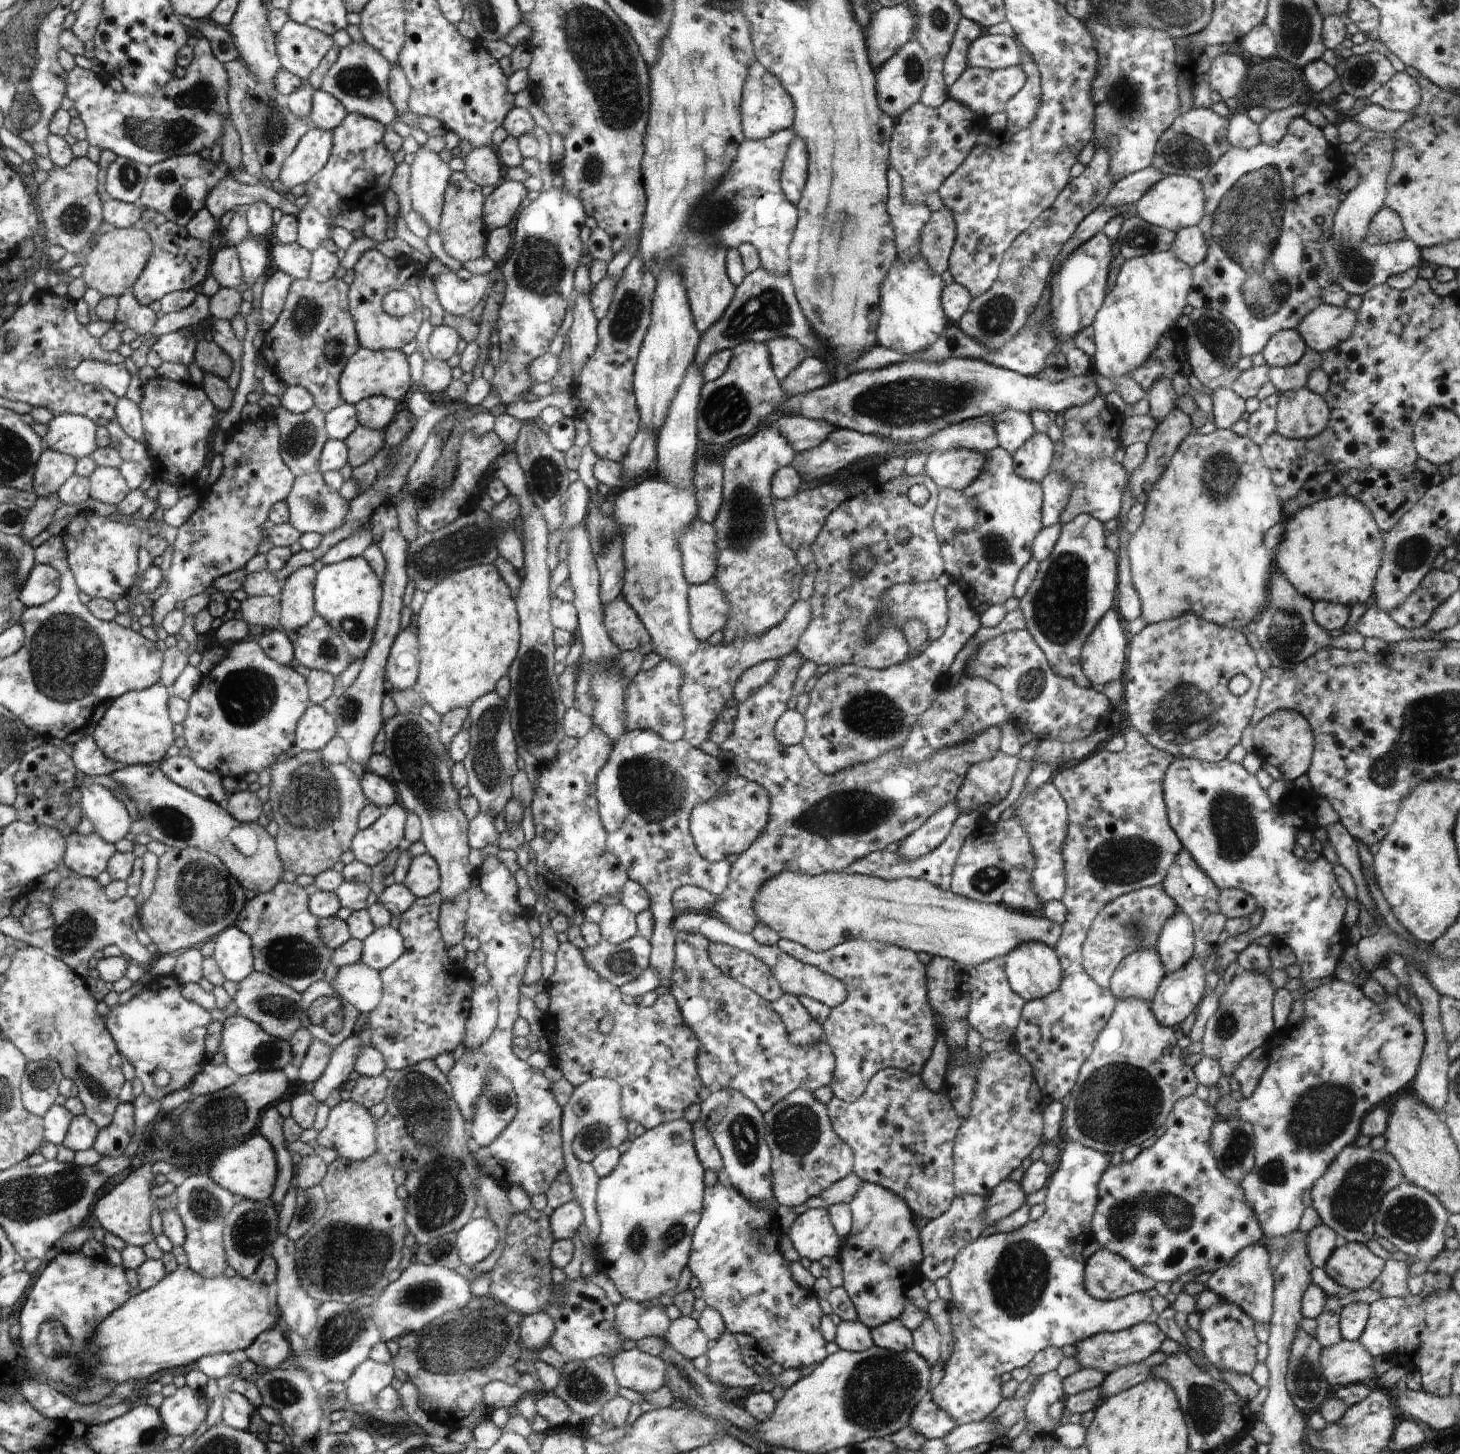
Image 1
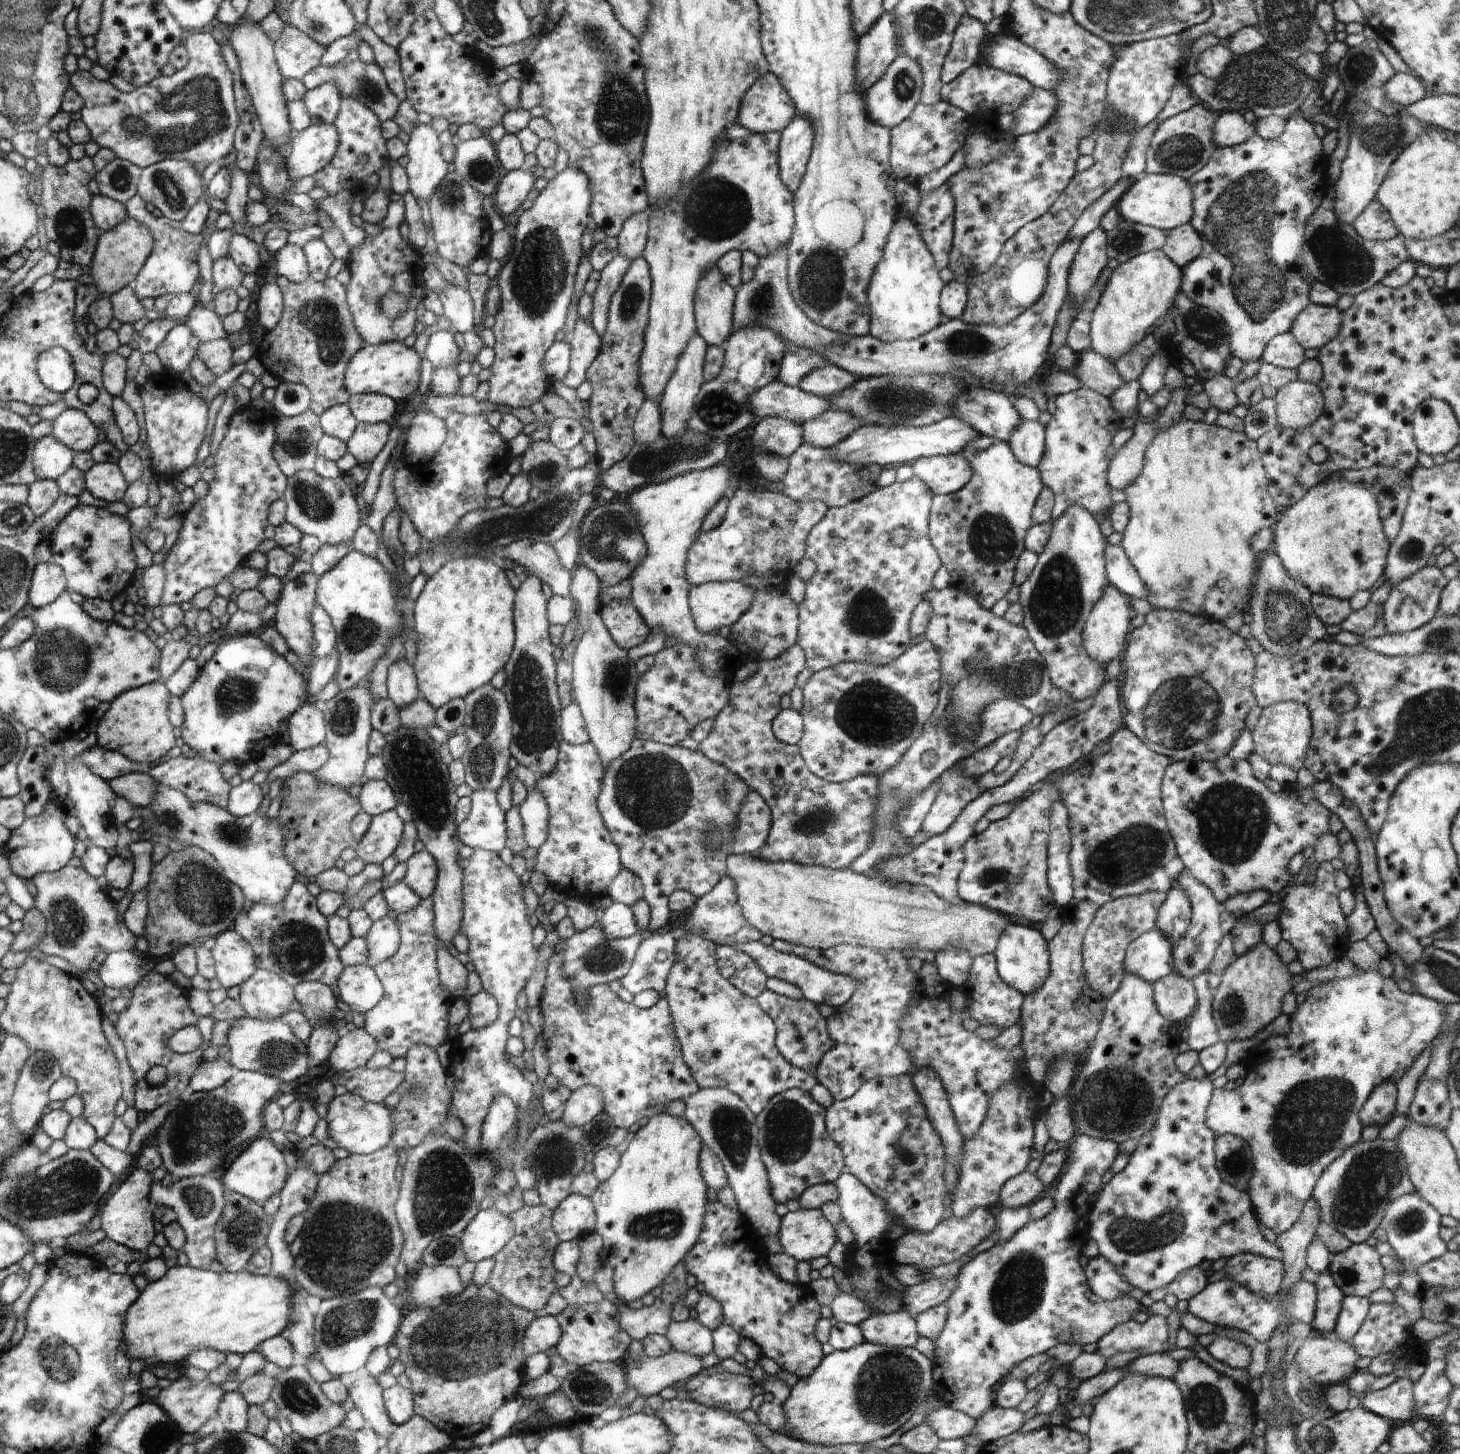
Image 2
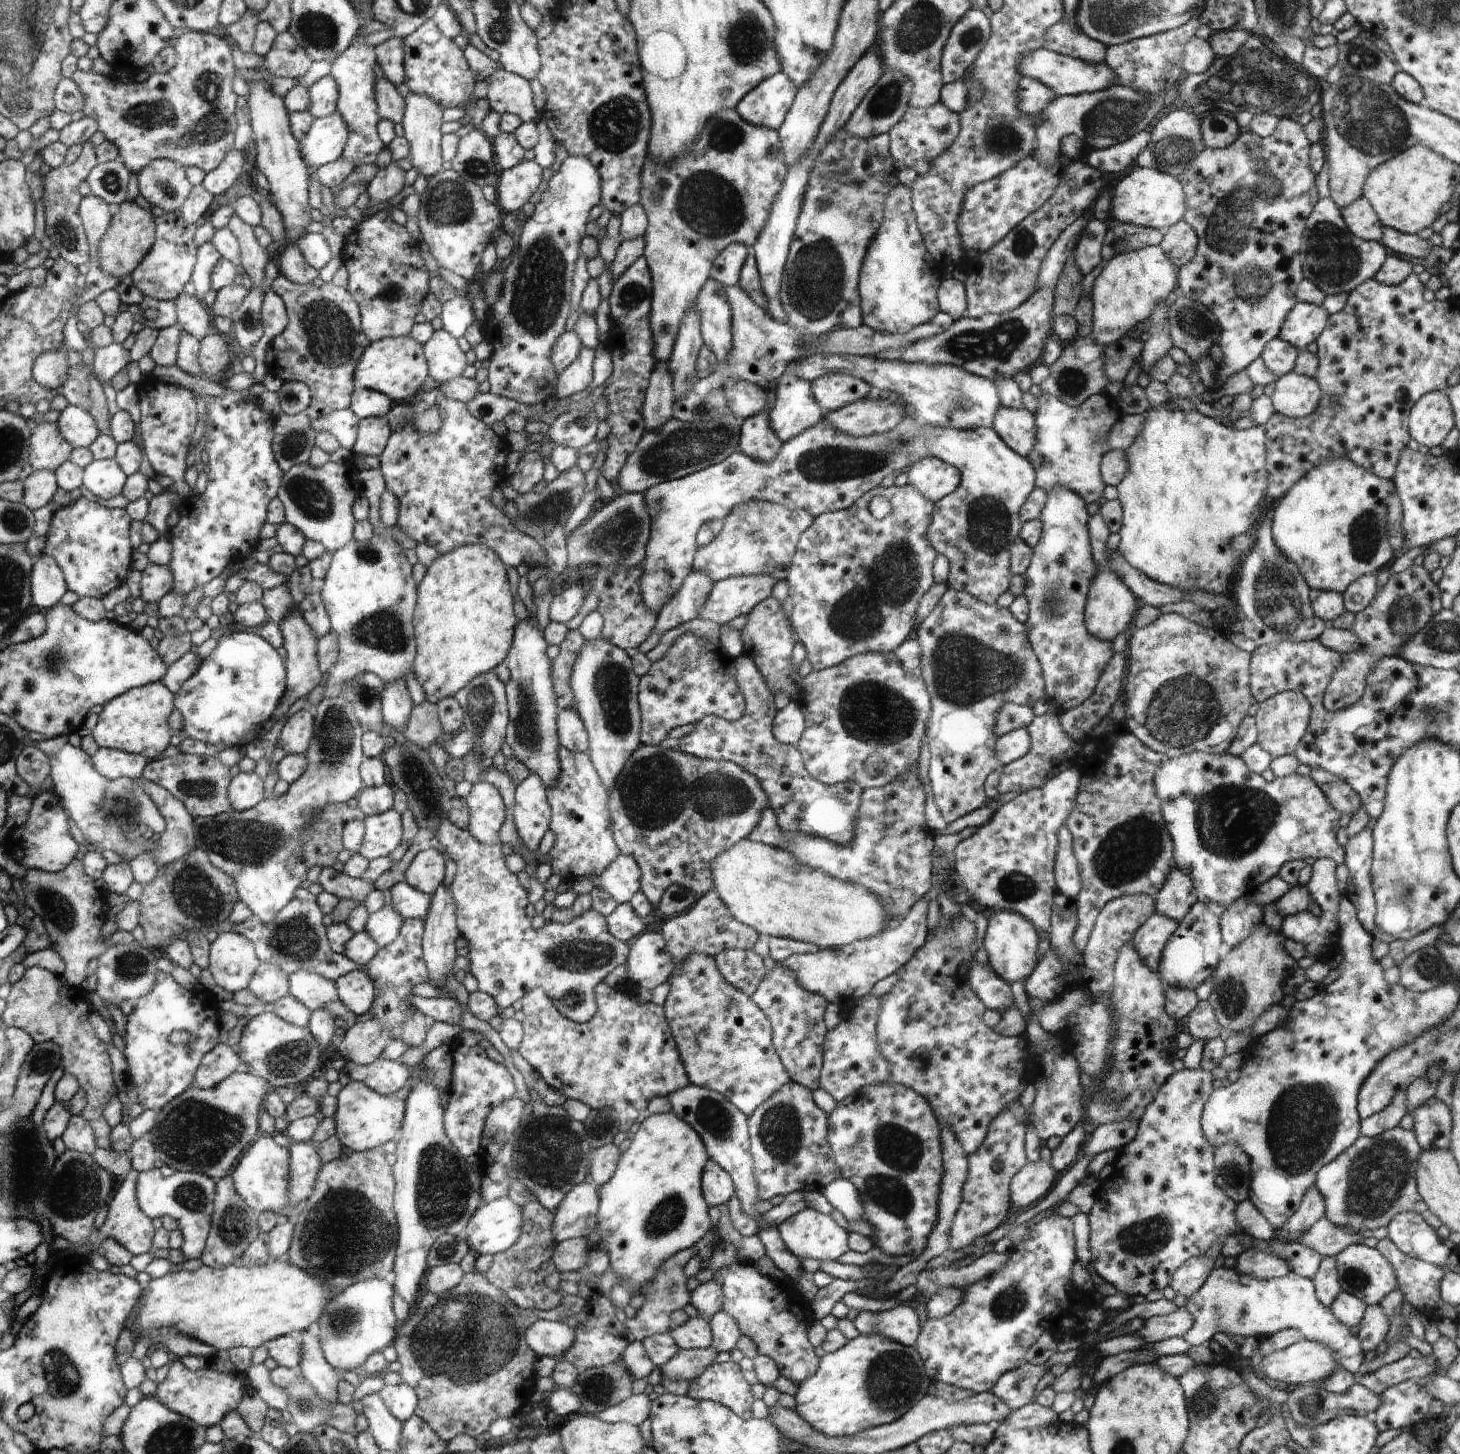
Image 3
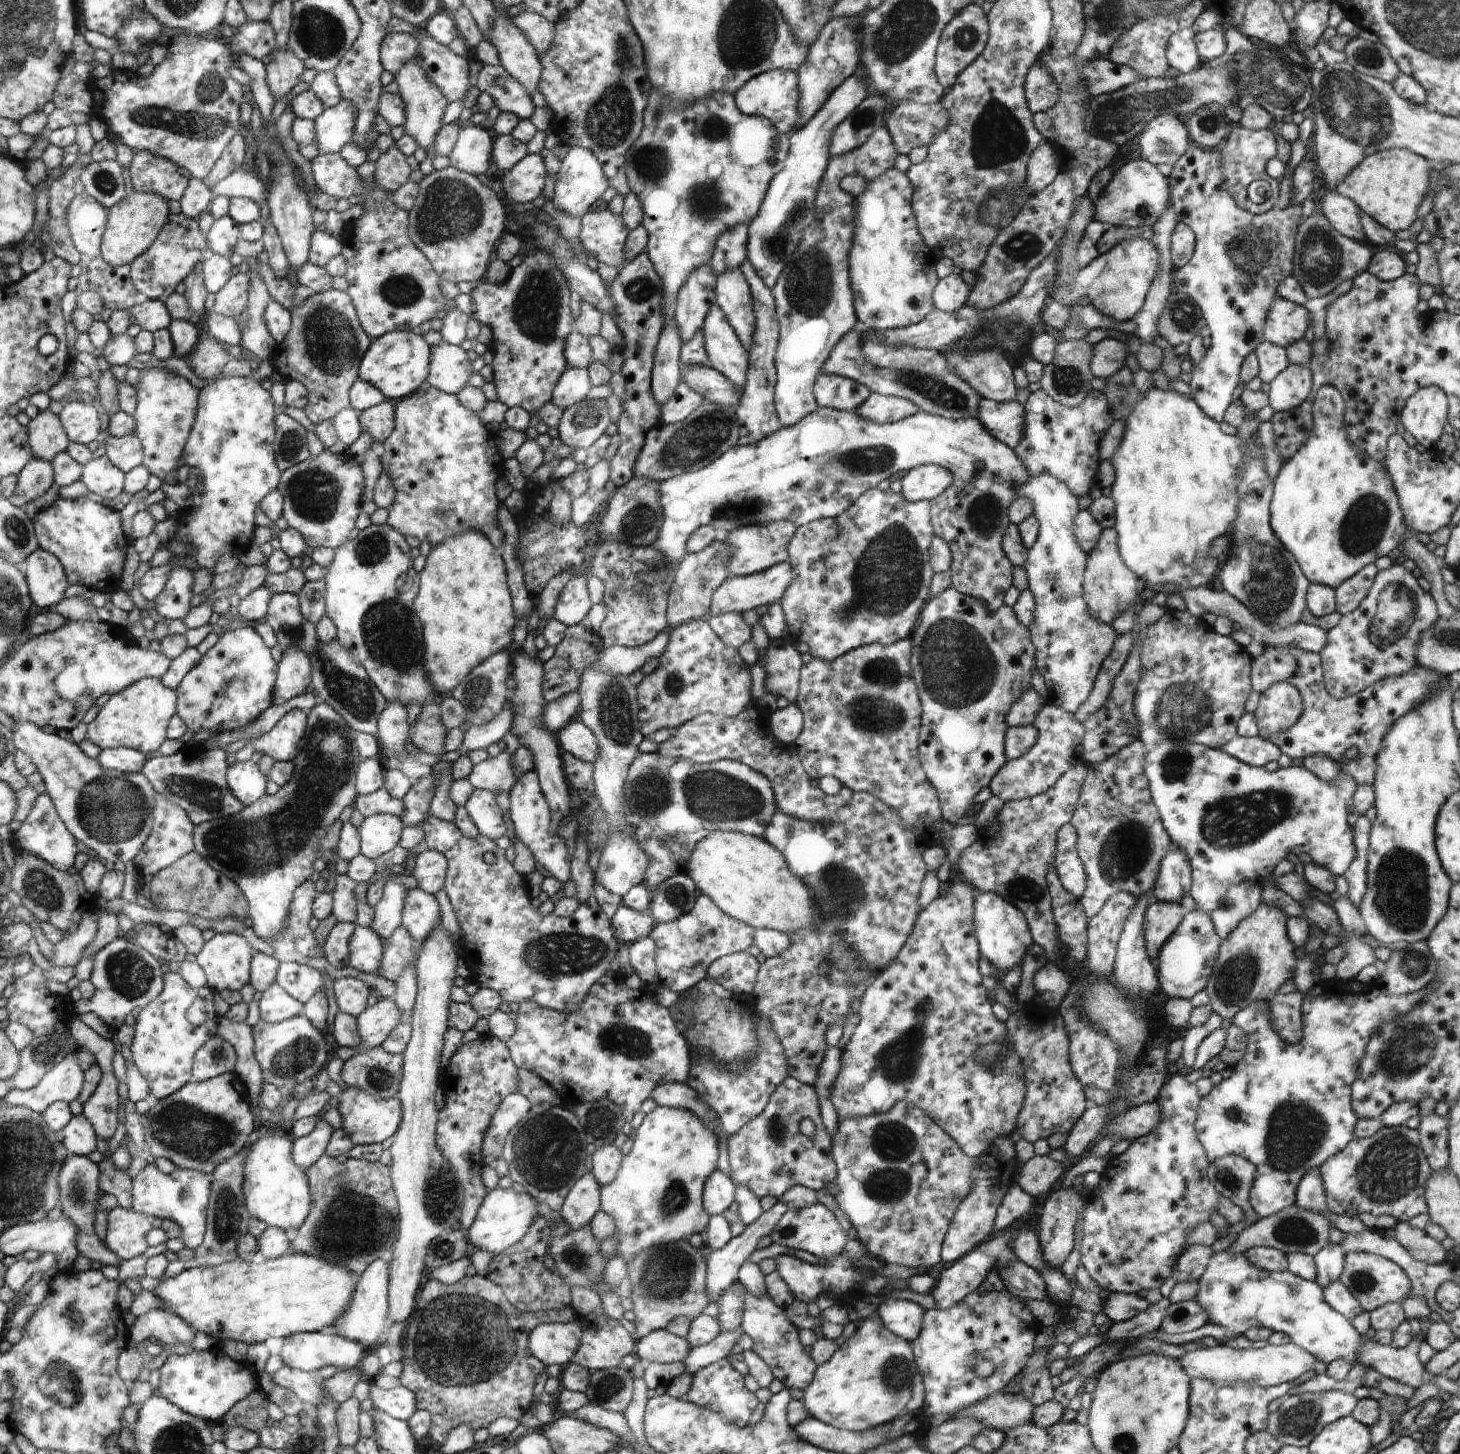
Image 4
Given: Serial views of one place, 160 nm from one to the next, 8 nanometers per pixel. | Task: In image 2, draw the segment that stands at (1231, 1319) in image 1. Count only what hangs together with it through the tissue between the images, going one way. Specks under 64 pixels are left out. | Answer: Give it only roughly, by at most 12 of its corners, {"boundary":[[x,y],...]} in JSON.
{"boundary":[[1220,1329],[1206,1347],[1230,1368],[1248,1368],[1251,1348]]}

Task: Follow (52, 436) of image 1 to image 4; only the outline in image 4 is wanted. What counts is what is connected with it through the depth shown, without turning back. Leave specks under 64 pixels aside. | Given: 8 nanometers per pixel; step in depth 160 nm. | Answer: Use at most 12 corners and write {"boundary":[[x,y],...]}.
{"boundary":[[68,400],[59,416],[72,443],[96,442],[98,410]]}

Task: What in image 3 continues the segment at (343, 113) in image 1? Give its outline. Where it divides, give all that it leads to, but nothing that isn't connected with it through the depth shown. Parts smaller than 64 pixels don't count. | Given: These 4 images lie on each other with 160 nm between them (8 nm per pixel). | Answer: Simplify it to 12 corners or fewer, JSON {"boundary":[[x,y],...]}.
{"boundary":[[326,75],[309,87],[310,114],[330,116],[339,84]]}

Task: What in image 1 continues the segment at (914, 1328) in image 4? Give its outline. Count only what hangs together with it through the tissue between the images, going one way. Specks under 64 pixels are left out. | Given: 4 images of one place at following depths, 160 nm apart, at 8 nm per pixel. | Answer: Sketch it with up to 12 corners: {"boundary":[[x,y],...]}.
{"boundary":[[901,1319],[870,1329],[874,1345],[903,1353],[914,1333]]}

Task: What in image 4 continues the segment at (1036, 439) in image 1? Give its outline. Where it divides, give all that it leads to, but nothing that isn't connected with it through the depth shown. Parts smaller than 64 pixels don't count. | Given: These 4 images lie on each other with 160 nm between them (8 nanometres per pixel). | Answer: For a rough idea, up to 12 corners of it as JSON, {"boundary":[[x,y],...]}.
{"boundary":[[982,397],[977,419],[1011,449],[1023,439],[1025,408]]}

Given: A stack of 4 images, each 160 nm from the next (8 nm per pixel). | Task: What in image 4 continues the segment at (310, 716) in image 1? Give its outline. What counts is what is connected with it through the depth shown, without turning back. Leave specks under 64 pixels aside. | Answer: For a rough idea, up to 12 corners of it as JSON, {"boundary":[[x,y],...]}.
{"boundary":[[292,709],[270,732],[249,741],[254,752],[292,761],[306,730]]}

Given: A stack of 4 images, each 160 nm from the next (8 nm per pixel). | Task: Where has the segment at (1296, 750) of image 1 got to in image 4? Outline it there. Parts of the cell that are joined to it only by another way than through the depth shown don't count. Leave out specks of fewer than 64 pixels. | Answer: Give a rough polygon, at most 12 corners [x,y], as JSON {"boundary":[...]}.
{"boundary":[[1273,683],[1255,710],[1258,735],[1270,739],[1301,717],[1301,693]]}

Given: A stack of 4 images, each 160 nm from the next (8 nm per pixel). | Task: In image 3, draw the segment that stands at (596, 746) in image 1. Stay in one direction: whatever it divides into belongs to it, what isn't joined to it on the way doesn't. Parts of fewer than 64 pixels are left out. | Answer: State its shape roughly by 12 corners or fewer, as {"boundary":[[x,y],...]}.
{"boundary":[[560,747],[547,789],[565,880],[598,879],[621,854],[608,788],[588,752]]}

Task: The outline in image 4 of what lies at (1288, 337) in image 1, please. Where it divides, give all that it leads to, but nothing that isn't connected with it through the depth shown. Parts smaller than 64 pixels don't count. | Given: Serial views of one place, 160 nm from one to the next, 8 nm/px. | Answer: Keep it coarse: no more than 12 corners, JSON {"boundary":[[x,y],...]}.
{"boundary":[[1262,341],[1253,352],[1262,382],[1289,364],[1285,347]]}

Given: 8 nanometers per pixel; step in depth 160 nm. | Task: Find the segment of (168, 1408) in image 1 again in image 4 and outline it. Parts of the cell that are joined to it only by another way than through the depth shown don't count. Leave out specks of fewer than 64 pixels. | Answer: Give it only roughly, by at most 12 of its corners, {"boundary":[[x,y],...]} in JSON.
{"boundary":[[220,1347],[170,1354],[157,1394],[218,1423],[254,1390]]}

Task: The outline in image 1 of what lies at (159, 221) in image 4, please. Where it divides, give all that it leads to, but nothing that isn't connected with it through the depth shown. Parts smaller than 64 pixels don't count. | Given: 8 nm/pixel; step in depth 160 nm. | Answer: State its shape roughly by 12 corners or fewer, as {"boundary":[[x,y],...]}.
{"boundary":[[140,225],[108,230],[83,261],[87,288],[120,298],[153,249]]}

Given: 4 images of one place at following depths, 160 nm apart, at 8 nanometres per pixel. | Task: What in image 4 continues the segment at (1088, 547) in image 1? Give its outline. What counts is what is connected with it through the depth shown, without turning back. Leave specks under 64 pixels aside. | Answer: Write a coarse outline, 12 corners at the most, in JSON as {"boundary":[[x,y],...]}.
{"boundary":[[1046,472],[1023,566],[1050,702],[1073,714],[1117,639],[1083,597],[1079,498]]}

